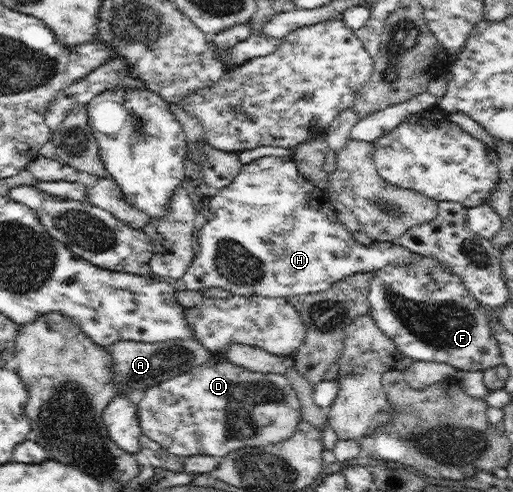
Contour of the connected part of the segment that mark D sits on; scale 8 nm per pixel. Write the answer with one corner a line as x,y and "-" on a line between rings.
214,353
207,362
158,385
146,387
136,407
142,434
161,444
171,454
183,458
205,454
221,460
238,449
285,442
291,438
301,418
297,394
283,374
247,370
229,362
223,353

